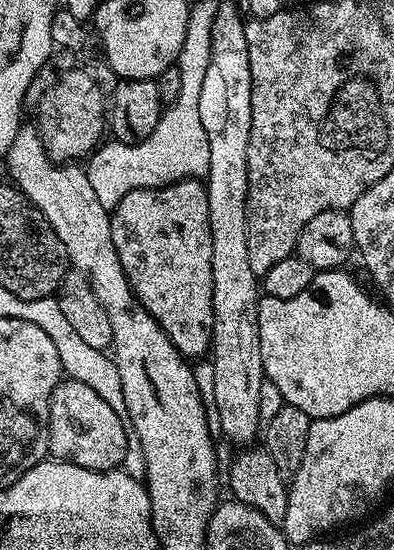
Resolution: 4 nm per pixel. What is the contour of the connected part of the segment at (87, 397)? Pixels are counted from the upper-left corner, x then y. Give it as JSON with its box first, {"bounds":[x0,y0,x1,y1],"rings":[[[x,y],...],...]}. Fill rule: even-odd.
{"bounds":[49,378,131,471],"rings":[[[66,378],[57,384],[49,398],[49,455],[54,460],[74,463],[79,465],[82,471],[115,471],[125,462],[127,453],[127,441],[131,437],[127,430],[124,418],[95,389],[90,389],[79,381]]]}

